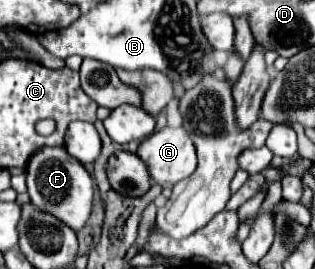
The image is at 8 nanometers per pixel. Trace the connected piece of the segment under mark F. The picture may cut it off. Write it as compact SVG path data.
M43 147L27 163L27 189L31 203L57 219L73 231L81 231L93 211L93 179L85 167L73 159L65 149Z

